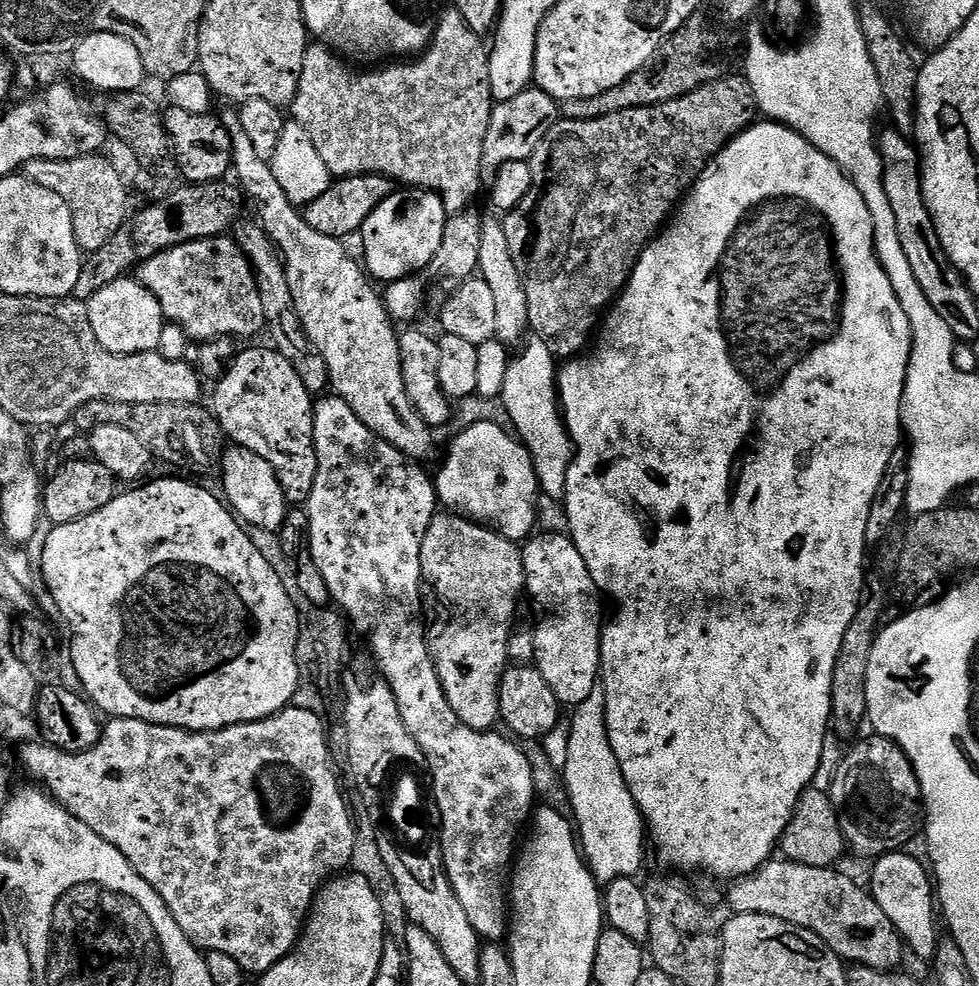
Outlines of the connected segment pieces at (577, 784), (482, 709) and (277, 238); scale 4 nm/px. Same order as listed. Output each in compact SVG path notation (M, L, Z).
M597 686L586 702L575 705L573 712L576 713L568 728L562 777L573 806L572 818L582 854L597 883L635 877L644 860L646 825L634 802L634 794L626 786L626 778L622 778L622 766L614 758L614 746L610 746L603 687Z
M438 514L422 542L420 575L448 611L448 625L431 645L446 702L475 732L495 729L500 720L500 678L509 663L508 639L518 616L516 603L525 591L521 545L459 514Z
M232 110L222 116L226 130L230 134L232 143L231 171L236 172L235 179L245 197L256 207L255 215L264 230L265 236L272 239L276 245L280 259L284 262L286 282L290 282L290 294L294 294L294 306L298 310L298 318L310 338L310 342L322 354L328 367L330 388L335 395L342 397L350 410L358 414L358 418L378 438L382 438L390 446L394 446L403 456L413 462L424 462L432 452L433 429L419 416L410 402L404 383L402 382L402 366L400 365L400 339L398 328L388 311L384 308L384 301L378 292L372 289L373 281L362 267L361 261L356 260L343 248L341 241L335 236L318 234L310 222L306 222L303 211L290 202L286 190L274 178L274 170L269 161L254 150L246 130L242 130L239 111Z

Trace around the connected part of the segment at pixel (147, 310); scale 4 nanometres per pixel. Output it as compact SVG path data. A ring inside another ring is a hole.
M125 278L110 282L110 286L102 286L102 290L98 290L98 294L90 297L86 303L94 338L98 338L106 350L114 354L157 351L166 321L162 306L158 306L158 298L154 298L154 294L150 294L150 290L146 290L139 280Z

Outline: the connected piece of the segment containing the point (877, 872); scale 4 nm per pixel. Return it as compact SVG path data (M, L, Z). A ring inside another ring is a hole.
M901 850L879 857L873 863L875 866L868 889L878 906L885 911L886 918L894 923L905 947L909 947L924 962L930 962L937 952L937 942L940 939L933 916L936 914L934 884L927 867L906 853L907 851Z

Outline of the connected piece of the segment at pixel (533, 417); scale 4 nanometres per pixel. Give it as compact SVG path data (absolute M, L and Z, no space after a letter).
M535 338L529 339L520 350L517 356L515 353L508 361L498 400L504 403L501 404L502 411L514 422L516 435L530 454L541 493L560 502L564 499L566 474L572 465L574 449L568 437L568 427L564 425L560 397L556 390L558 360L546 342Z

